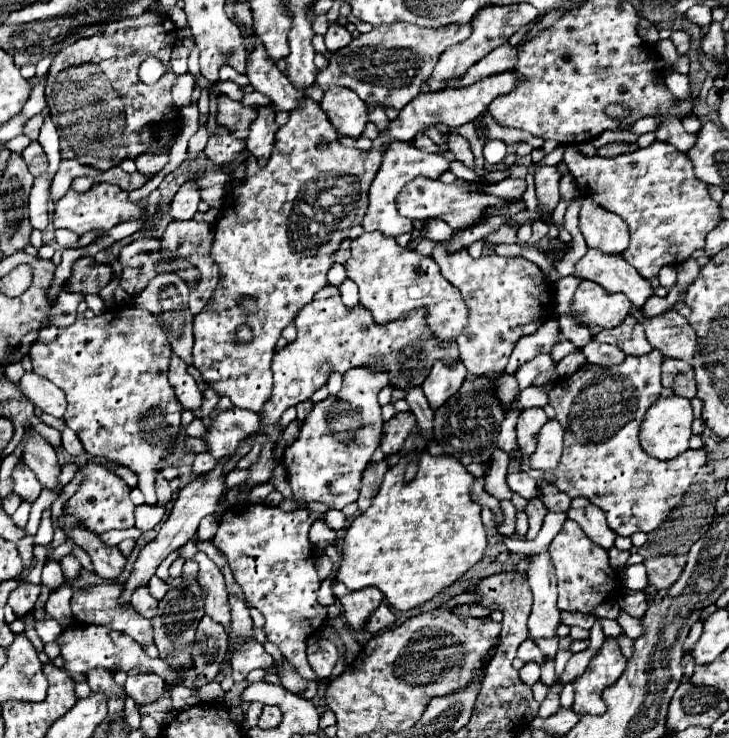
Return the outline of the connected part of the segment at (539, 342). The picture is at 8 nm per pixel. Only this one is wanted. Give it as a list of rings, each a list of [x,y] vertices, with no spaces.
[[[547,319],[535,333],[531,335],[523,335],[511,357],[509,357],[509,363],[507,363],[507,373],[513,373],[517,371],[517,367],[533,357],[537,357],[539,353],[549,353],[555,345],[555,341],[559,339],[561,335],[561,329],[559,329],[559,321],[557,319]]]

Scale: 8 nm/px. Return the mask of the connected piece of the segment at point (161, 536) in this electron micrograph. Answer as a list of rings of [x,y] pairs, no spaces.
[[[225,457],[223,461],[219,461],[219,467],[217,467],[217,469],[213,469],[213,471],[209,471],[209,473],[205,473],[205,475],[199,475],[193,483],[189,483],[185,489],[179,491],[179,497],[177,497],[177,501],[173,503],[173,509],[171,509],[171,513],[169,513],[169,519],[163,523],[163,527],[161,527],[161,531],[157,533],[157,537],[155,537],[149,545],[145,545],[145,547],[141,549],[141,553],[139,553],[135,565],[133,565],[131,577],[129,577],[129,581],[125,583],[123,595],[119,597],[119,605],[129,605],[133,591],[149,583],[149,579],[155,575],[155,571],[157,571],[157,567],[161,565],[161,561],[163,561],[169,553],[177,551],[177,549],[183,547],[187,541],[191,541],[191,537],[197,533],[199,521],[201,521],[205,515],[211,515],[211,513],[215,513],[215,511],[219,509],[219,495],[223,493],[223,483],[225,483],[223,467],[225,467],[227,461],[229,461],[229,457]]]

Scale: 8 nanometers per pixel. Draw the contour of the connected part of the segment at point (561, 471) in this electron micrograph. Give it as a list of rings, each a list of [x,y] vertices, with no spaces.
[[[659,349],[643,357],[625,357],[621,365],[613,367],[585,363],[577,373],[559,379],[549,391],[549,405],[565,429],[565,445],[557,469],[547,473],[547,479],[569,497],[583,495],[601,507],[609,527],[623,537],[657,529],[707,459],[705,449],[689,449],[673,461],[659,461],[639,445],[641,421],[663,389],[661,363]]]

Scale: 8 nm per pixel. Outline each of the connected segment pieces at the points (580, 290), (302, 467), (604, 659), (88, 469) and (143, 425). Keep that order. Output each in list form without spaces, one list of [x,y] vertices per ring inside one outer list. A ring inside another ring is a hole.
[[[581,281],[571,301],[573,315],[595,337],[603,329],[617,327],[631,311],[631,301],[619,293],[607,293],[593,281]]]
[[[351,369],[343,377],[341,391],[315,403],[313,411],[303,421],[297,441],[283,453],[295,499],[307,503],[321,501],[331,509],[343,509],[359,497],[361,475],[383,437],[383,417],[377,393],[389,385],[387,373],[371,373],[369,369]]]
[[[605,639],[601,649],[593,655],[587,671],[575,679],[575,703],[573,711],[577,715],[603,715],[607,705],[603,701],[603,691],[617,683],[623,675],[627,659],[621,655],[619,643]]]
[[[89,461],[87,465],[81,467],[81,471],[83,471],[83,481],[81,481],[79,489],[75,491],[75,495],[67,501],[65,513],[55,523],[59,529],[63,529],[65,537],[69,537],[69,531],[77,525],[83,525],[85,529],[89,529],[93,533],[133,527],[135,525],[135,517],[133,517],[135,505],[129,497],[131,487],[113,469],[109,469],[101,463]]]
[[[121,307],[107,309],[103,315],[95,315],[93,319],[77,317],[73,325],[59,329],[59,335],[53,343],[33,343],[29,349],[33,371],[41,377],[47,377],[65,391],[67,411],[63,419],[77,433],[83,449],[91,457],[101,457],[135,471],[139,477],[139,489],[145,495],[145,505],[157,505],[155,473],[163,469],[165,459],[171,453],[171,445],[181,429],[179,419],[183,405],[167,381],[169,355],[171,345],[157,319],[151,313],[141,313],[139,317],[127,319],[121,317]]]

